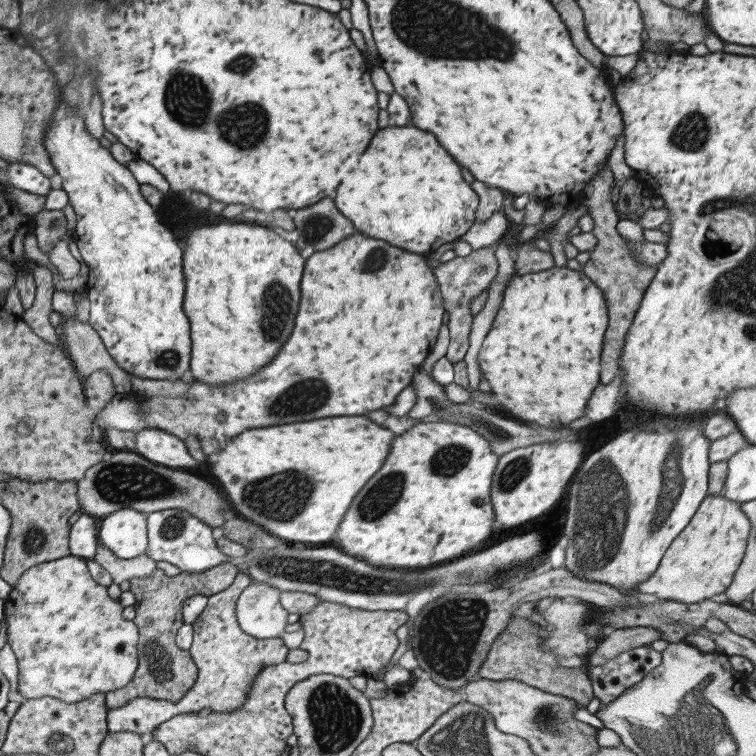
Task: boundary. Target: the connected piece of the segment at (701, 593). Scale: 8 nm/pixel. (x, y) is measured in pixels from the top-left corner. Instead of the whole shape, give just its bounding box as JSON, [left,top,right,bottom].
[635,495,752,604]

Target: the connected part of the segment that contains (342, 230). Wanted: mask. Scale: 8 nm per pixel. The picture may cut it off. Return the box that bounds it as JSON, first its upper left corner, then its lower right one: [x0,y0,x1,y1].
[291,198,354,251]

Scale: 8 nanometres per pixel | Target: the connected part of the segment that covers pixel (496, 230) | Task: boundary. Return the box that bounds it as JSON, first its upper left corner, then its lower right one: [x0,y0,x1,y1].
[459,210,512,250]

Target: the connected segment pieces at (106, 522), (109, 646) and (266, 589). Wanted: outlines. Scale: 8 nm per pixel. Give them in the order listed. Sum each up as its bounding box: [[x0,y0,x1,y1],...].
[[98,508,148,559],[4,555,139,704],[235,581,289,639]]

